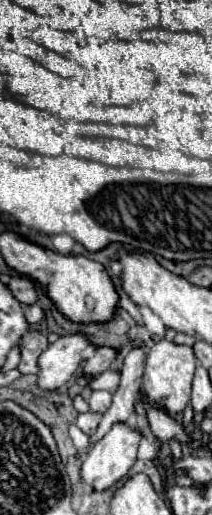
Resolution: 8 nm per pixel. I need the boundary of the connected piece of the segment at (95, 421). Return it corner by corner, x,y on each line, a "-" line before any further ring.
84,412
84,414
78,416
76,426
78,426
80,430
84,430
86,434
94,434
96,428
98,428
98,424
100,424
100,418
102,418
102,414
96,414
96,412

